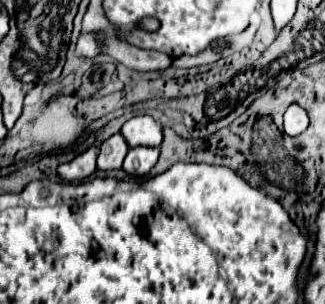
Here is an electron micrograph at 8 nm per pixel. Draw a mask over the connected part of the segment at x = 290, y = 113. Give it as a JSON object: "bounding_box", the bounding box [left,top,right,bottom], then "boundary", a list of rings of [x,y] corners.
{"bounding_box":[285,105,309,137],"boundary":[[[291,105],[287,111],[285,111],[285,133],[289,135],[289,137],[297,137],[297,135],[301,135],[305,129],[307,129],[307,123],[309,123],[309,119],[307,119],[307,113],[305,113],[305,109],[301,109],[299,105]]]}

